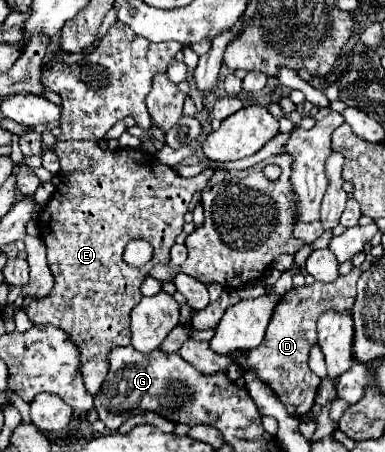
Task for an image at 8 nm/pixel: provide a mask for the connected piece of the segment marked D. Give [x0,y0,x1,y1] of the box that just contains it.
[247,262,369,418]

